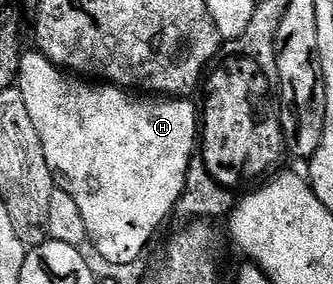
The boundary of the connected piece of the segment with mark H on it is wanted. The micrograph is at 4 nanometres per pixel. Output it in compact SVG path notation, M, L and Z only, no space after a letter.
M40 52L32 53L24 53L19 62L17 88L25 96L33 128L41 136L41 148L51 173L77 202L90 245L95 245L96 252L115 266L131 266L142 256L159 225L173 214L187 189L187 169L201 130L196 103L194 106L193 101L182 97L164 100L159 96L140 96L122 86L96 84L60 69Z

